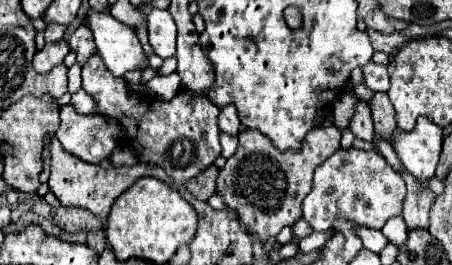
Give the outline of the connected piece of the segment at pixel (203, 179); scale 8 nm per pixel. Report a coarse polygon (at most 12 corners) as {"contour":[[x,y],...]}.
{"contour":[[209,166],[185,186],[195,198],[207,200],[215,192],[217,168]]}

